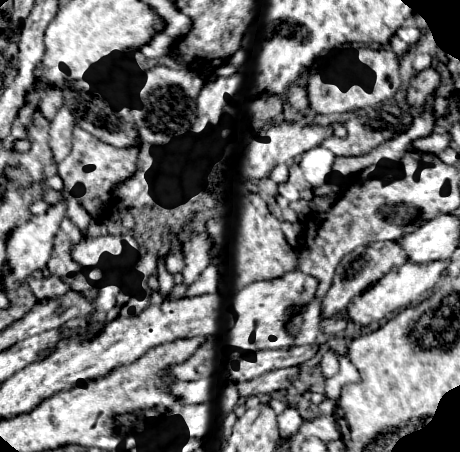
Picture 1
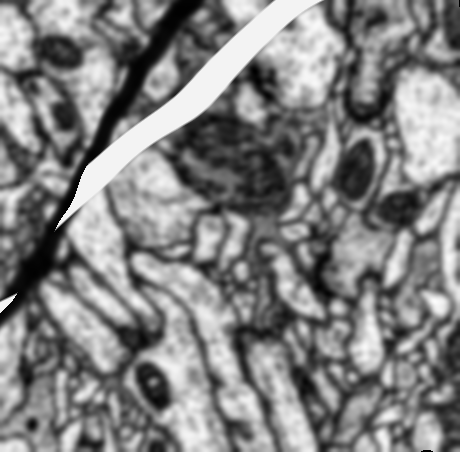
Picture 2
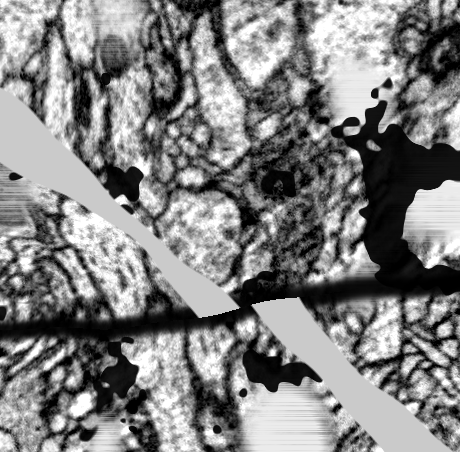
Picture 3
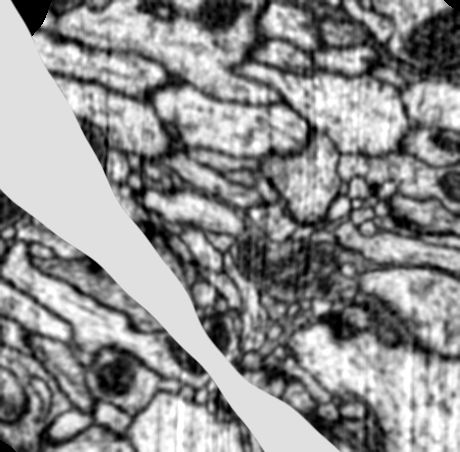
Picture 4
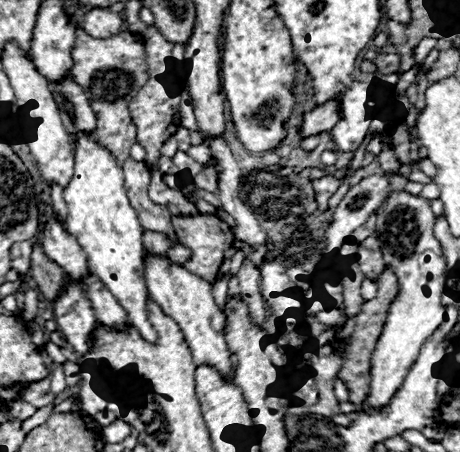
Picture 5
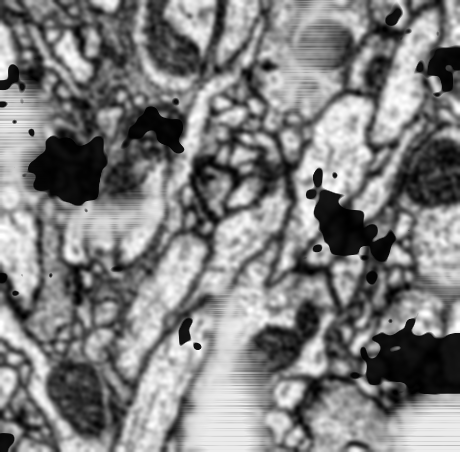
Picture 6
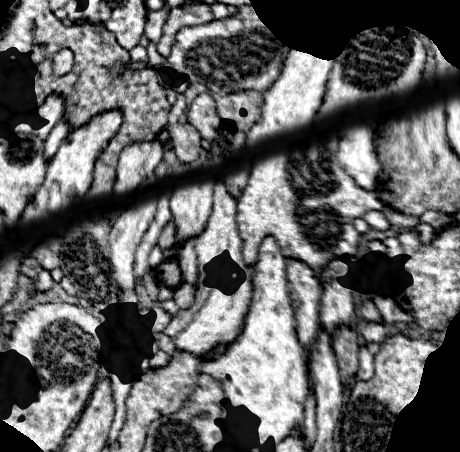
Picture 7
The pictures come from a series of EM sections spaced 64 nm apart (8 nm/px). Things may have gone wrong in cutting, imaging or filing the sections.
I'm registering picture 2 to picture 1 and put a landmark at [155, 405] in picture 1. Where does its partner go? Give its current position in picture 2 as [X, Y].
[159, 371]

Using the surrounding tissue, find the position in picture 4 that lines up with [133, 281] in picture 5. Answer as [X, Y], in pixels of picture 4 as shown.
[315, 105]

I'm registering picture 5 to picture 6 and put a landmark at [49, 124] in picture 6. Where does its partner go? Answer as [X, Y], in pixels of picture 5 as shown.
[382, 183]

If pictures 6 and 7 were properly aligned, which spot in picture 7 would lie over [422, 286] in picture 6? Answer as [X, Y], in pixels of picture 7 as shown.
[415, 328]

